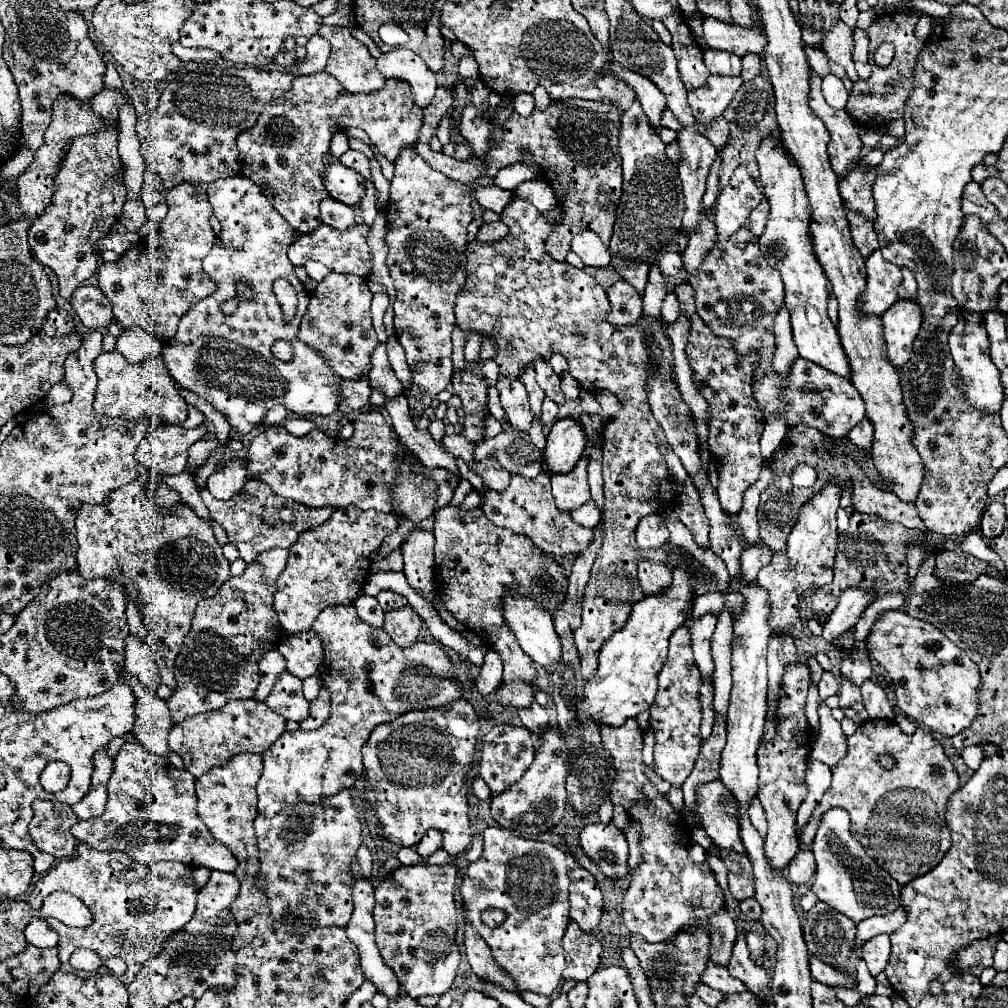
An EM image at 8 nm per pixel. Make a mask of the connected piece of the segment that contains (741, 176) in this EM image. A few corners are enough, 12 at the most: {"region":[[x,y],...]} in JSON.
{"region":[[737,167],[715,207],[719,239],[745,225],[763,193]]}

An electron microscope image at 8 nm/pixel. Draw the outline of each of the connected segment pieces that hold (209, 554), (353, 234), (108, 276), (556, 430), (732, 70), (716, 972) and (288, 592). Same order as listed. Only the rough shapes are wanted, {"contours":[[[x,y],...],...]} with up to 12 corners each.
{"contours":[[[137,479],[77,515],[85,581],[135,601],[162,683],[229,579],[191,507]],[[319,225],[287,251],[293,267],[307,259],[331,271],[371,271],[369,225],[345,231]],[[167,191],[151,237],[99,267],[123,327],[161,343],[215,291],[207,193]],[[557,419],[547,435],[543,465],[567,473],[587,447],[579,419]],[[705,49],[705,65],[713,75],[739,75],[741,57]],[[707,961],[701,981],[721,993],[741,993],[747,985],[725,965]],[[343,507],[299,535],[275,583],[287,633],[353,603],[399,519]]]}

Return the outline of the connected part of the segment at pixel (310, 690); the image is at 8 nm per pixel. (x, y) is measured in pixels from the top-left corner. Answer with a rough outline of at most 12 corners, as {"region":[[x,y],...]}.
{"region":[[319,673],[303,679],[303,695],[313,701],[323,685]]}

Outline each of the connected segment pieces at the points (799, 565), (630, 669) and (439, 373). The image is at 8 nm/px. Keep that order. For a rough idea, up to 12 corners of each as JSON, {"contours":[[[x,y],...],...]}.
{"contours":[[[841,487],[803,503],[757,575],[771,629],[799,637],[799,597],[833,579]],[[673,569],[599,651],[583,725],[621,727],[653,705],[695,577]],[[403,147],[385,207],[409,415],[453,377],[467,185]]]}

